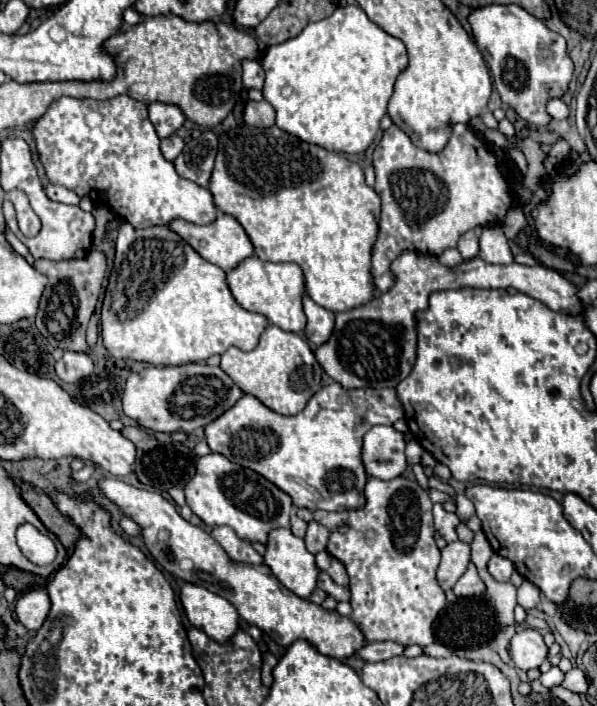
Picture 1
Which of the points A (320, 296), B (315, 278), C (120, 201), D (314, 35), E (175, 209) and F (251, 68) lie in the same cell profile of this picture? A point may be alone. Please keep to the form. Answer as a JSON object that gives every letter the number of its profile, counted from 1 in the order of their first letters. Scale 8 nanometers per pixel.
{"A":1,"B":1,"C":2,"D":3,"E":2,"F":4}

